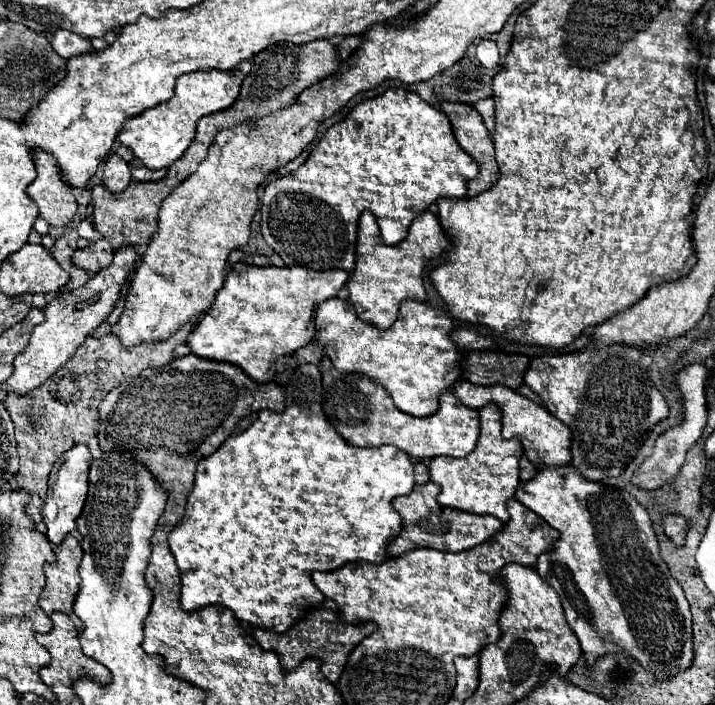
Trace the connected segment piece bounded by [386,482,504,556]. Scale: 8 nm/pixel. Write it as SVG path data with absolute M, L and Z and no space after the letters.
M420 484L416 486L410 496L404 496L404 520L402 520L402 532L388 542L386 554L388 556L402 556L408 550L414 548L436 548L436 550L450 550L460 552L474 548L488 538L492 538L504 524L496 516L476 516L468 512L460 512L454 508L444 508L436 502L438 492L434 490L436 484Z

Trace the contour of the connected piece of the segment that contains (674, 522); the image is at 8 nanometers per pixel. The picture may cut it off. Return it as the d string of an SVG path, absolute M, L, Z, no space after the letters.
M666 516L664 518L664 530L672 538L674 544L682 546L684 544L684 534L686 534L686 520L680 516Z

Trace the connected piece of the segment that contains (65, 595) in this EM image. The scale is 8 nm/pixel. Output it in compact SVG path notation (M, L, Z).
M66 536L62 544L56 548L56 562L44 564L46 572L46 586L38 598L40 608L50 616L52 612L66 614L78 632L82 632L82 620L72 612L74 596L80 588L78 566L82 560L82 546L74 536Z

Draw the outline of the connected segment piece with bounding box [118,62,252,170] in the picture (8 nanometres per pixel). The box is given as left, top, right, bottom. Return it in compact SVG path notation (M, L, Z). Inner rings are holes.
M242 62L242 68L234 68L230 72L206 70L206 72L182 74L176 82L176 94L168 102L158 104L124 122L124 128L118 134L118 142L126 146L128 150L132 150L134 158L142 160L144 166L150 170L172 166L190 146L196 132L196 122L206 114L214 114L234 104L234 100L238 98L242 80L250 72L250 68L252 68L252 62Z

